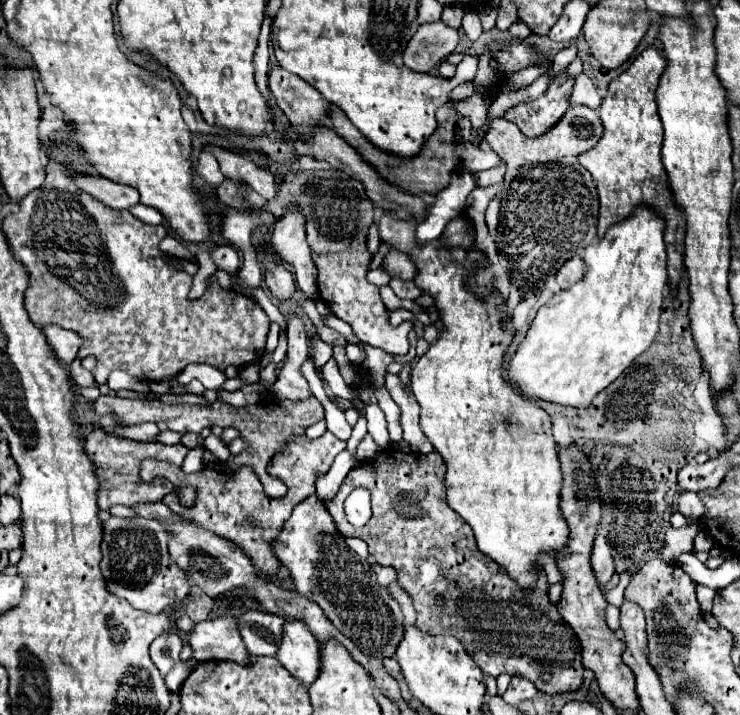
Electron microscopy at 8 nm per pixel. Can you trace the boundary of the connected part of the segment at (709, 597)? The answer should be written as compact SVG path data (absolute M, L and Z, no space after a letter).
M701 584L697 585L696 595L702 614L705 615L711 612L715 594L716 592L713 592L710 588L705 588L705 586Z

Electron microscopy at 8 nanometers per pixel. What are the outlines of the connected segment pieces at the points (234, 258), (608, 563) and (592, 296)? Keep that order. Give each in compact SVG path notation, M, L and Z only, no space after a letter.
M217 246L211 250L211 260L217 264L219 270L227 274L235 274L239 270L239 254L231 246Z
M597 536L595 540L595 548L593 548L593 556L591 556L591 564L593 564L593 572L599 580L601 586L605 586L611 576L615 574L615 562L613 562L613 554L611 554L611 544L605 536Z
M637 206L631 216L627 216L627 220L621 220L617 224L613 224L613 228L607 230L607 234L589 244L585 248L585 254L583 254L583 260L585 260L585 266L587 266L587 272L585 276L573 284L569 290L561 290L557 292L545 306L539 308L525 340L519 344L515 356L511 358L509 362L509 376L511 376L511 382L515 382L519 386L519 392L527 398L541 398L541 400L547 400L547 402L555 402L555 404L563 404L563 406L575 406L575 408L585 408L591 404L591 400L595 398L595 394L599 394L601 390L605 390L639 354L643 354L645 350L649 350L649 346L655 342L655 336L659 334L659 318L661 318L661 304L663 304L663 294L669 286L669 274L667 274L667 252L665 252L665 218L659 216L655 210L647 208L647 206Z

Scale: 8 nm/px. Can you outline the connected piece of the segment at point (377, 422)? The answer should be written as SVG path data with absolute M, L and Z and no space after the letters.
M365 406L365 416L367 416L367 422L369 422L369 426L367 426L369 434L373 436L379 450L389 448L391 440L389 440L389 432L387 432L385 412L379 406Z

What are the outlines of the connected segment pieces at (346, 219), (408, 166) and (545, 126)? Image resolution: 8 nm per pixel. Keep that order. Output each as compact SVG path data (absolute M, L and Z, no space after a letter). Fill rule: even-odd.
M341 170L289 172L279 194L257 212L271 212L277 216L277 212L287 210L289 202L299 202L307 218L307 244L313 252L313 260L319 272L319 298L337 318L345 320L353 328L359 342L377 346L391 354L405 356L409 350L407 334L413 330L413 324L391 328L389 318L385 314L385 304L379 296L379 288L369 284L365 278L371 254L377 254L381 238L377 232L377 224L373 224L375 206L365 194L363 184Z
M329 106L329 120L333 124L333 130L345 138L345 142L349 142L353 148L357 148L357 152L377 168L377 172L387 178L389 182L401 186L403 190L407 192L413 192L411 188L419 188L419 192L433 192L437 194L441 188L445 188L449 184L449 174L461 164L461 160L455 156L453 152L453 146L455 146L455 124L457 124L457 114L451 112L449 108L439 108L437 110L437 130L429 136L429 140L423 144L423 148L419 150L417 156L411 156L411 158L403 158L403 156L397 156L397 154L391 154L391 152L383 152L379 148L375 148L353 124L351 120L345 116L345 112L337 106ZM397 174L397 176L393 176Z
M559 74L543 96L507 110L505 118L515 122L525 136L535 138L547 132L565 114L569 106L569 88L573 88L573 78Z

